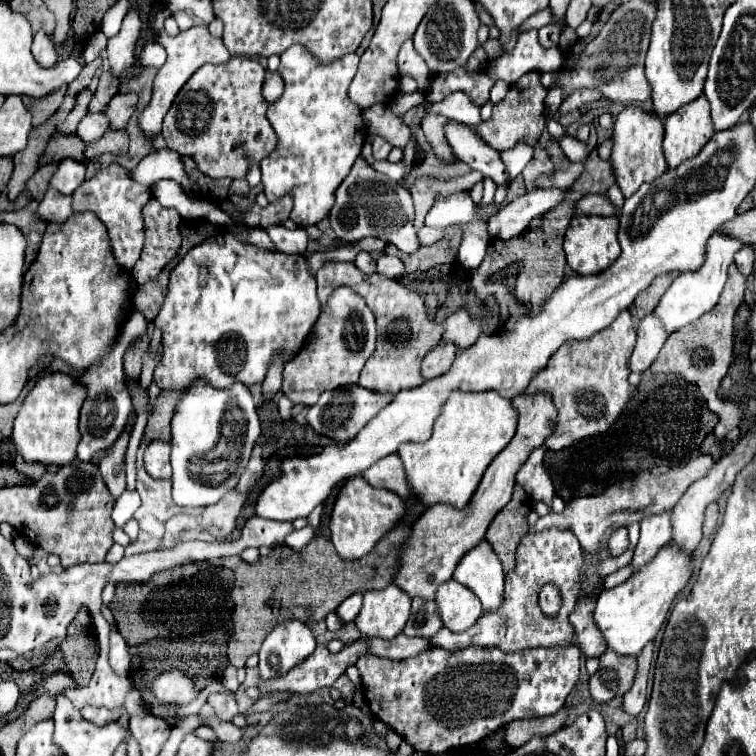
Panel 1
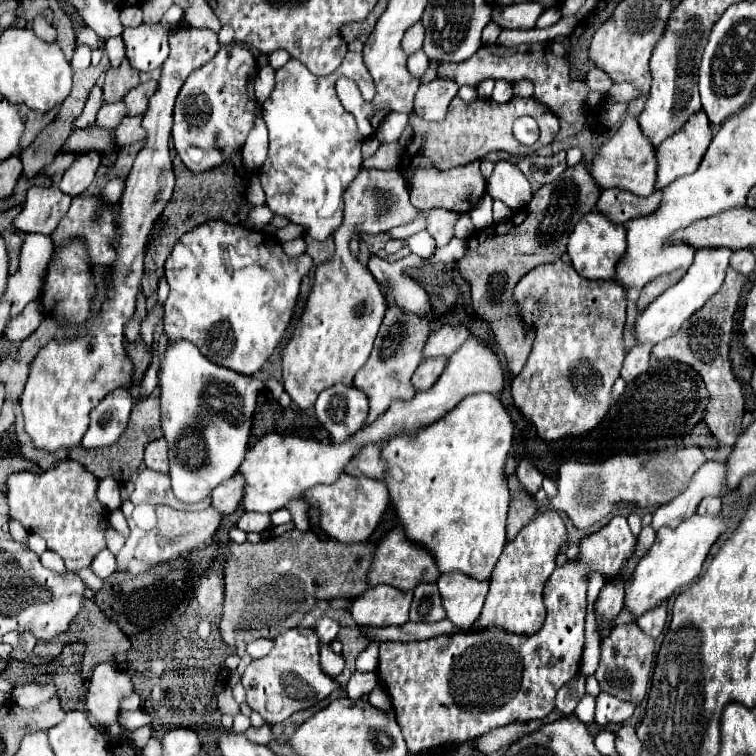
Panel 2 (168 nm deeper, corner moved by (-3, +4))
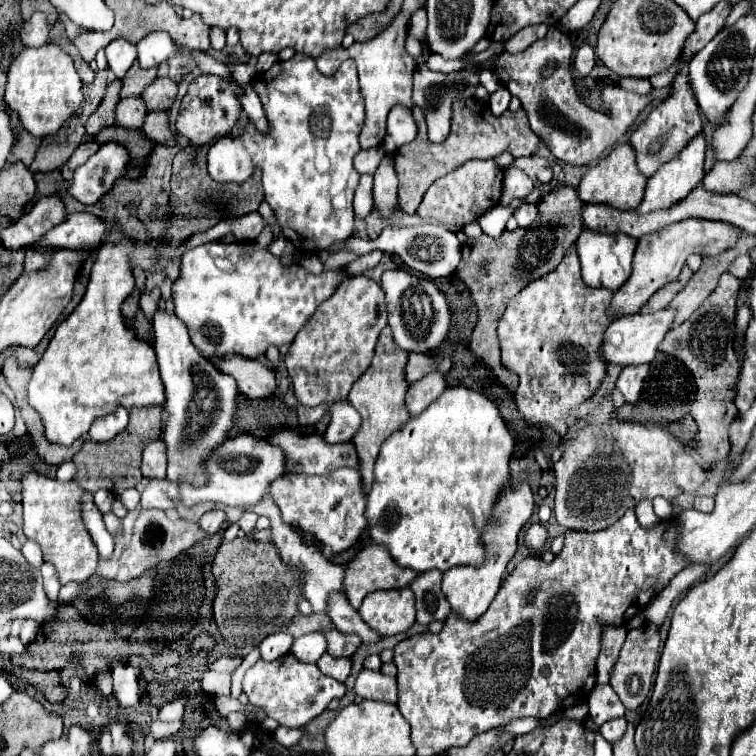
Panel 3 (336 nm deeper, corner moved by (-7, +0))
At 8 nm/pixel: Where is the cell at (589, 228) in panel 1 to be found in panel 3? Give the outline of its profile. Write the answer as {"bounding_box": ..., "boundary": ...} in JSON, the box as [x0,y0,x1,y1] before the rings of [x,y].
{"bounding_box":[576,229,636,291],"boundary":[[[584,229],[576,241],[576,251],[582,265],[582,279],[590,287],[604,287],[616,291],[632,273],[632,257],[636,249],[636,239],[624,233],[600,233],[592,229]]]}

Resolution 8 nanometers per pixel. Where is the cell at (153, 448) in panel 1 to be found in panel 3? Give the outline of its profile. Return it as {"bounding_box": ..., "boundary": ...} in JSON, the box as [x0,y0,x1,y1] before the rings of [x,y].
{"bounding_box":[142,439,166,479],"boundary":[[[162,439],[146,445],[144,457],[142,457],[142,475],[144,477],[158,477],[158,479],[166,477],[166,453],[164,453],[164,449],[166,449],[166,445]]]}

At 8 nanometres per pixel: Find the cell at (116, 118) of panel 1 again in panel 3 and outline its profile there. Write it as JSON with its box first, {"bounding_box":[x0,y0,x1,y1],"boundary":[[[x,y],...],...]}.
{"bounding_box":[142,77,178,111],"boundary":[[[164,77],[164,79],[156,79],[152,85],[148,85],[142,93],[142,99],[148,107],[148,111],[168,111],[174,103],[178,95],[178,85]]]}

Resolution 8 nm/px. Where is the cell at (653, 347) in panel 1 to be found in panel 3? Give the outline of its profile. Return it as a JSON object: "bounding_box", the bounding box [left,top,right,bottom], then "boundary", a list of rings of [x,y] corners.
{"bounding_box":[616,365,650,403],"boundary":[[[628,365],[622,369],[622,373],[616,381],[616,387],[624,395],[626,403],[634,403],[640,397],[640,389],[642,389],[642,383],[644,383],[648,371],[650,371],[648,365]]]}

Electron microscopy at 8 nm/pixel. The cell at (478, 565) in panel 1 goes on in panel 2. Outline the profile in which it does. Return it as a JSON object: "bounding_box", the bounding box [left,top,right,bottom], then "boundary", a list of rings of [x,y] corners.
{"bounding_box":[382,393,514,579],"boundary":[[[474,393],[464,397],[464,401],[460,401],[460,405],[456,405],[456,409],[452,409],[452,413],[448,413],[448,417],[442,417],[440,421],[436,421],[436,425],[428,425],[428,429],[420,429],[420,437],[416,437],[416,441],[412,441],[412,437],[392,437],[392,441],[386,443],[386,447],[382,449],[382,461],[386,463],[384,469],[384,483],[388,487],[390,493],[390,503],[396,511],[396,517],[404,529],[404,535],[408,541],[428,549],[434,553],[434,561],[436,567],[446,573],[446,571],[462,571],[474,579],[488,579],[496,567],[496,561],[500,559],[500,553],[506,545],[506,513],[508,513],[508,505],[510,505],[510,489],[508,489],[508,479],[506,479],[506,459],[508,453],[512,449],[512,437],[514,437],[514,425],[506,413],[506,409],[502,407],[500,399],[496,395],[488,395],[488,393]]]}

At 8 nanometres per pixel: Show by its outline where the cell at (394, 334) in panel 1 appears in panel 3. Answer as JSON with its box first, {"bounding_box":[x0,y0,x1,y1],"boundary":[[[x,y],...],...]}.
{"bounding_box":[348,327,410,493],"boundary":[[[384,327],[378,339],[378,345],[376,345],[376,355],[372,359],[372,365],[352,385],[350,395],[348,395],[348,401],[362,415],[362,427],[352,441],[360,457],[360,475],[362,475],[366,493],[374,481],[374,463],[378,459],[382,441],[386,441],[386,437],[390,437],[394,431],[402,429],[402,425],[406,425],[406,421],[410,419],[410,411],[404,401],[406,391],[408,391],[408,381],[406,381],[406,371],[404,371],[406,363],[408,363],[408,351],[400,349],[392,337],[392,331]]]}

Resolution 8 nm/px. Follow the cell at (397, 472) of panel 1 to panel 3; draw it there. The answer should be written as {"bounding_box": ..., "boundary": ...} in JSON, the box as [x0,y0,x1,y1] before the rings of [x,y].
{"bounding_box":[270,429,360,475],"boundary":[[[292,429],[274,431],[270,441],[280,445],[284,453],[288,453],[288,457],[300,465],[300,473],[306,475],[326,475],[340,467],[360,467],[360,459],[352,441],[332,445],[320,435],[298,435]]]}

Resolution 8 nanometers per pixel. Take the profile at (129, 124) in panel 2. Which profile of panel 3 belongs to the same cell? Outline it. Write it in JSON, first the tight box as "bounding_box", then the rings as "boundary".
{"bounding_box":[140,111,172,145],"boundary":[[[166,111],[148,113],[140,131],[144,133],[146,139],[150,139],[158,145],[168,143],[172,139],[172,133],[170,133],[170,127],[168,127],[168,113]]]}

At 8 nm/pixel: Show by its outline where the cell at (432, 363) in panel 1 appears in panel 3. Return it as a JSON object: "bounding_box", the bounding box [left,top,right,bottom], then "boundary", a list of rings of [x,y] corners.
{"bounding_box":[406,371,448,417],"boundary":[[[432,371],[426,377],[422,377],[420,381],[412,383],[408,387],[408,395],[406,395],[406,405],[408,405],[408,411],[412,413],[412,417],[422,413],[432,401],[436,401],[436,397],[440,397],[446,387],[448,387],[448,383],[440,371]]]}

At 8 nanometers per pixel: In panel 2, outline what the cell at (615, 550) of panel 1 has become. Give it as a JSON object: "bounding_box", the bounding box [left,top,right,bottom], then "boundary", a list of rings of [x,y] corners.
{"bounding_box":[378,515,638,753],"boundary":[[[616,515],[600,531],[586,535],[580,541],[580,557],[576,561],[568,561],[564,567],[556,567],[546,581],[544,587],[546,621],[540,633],[518,637],[512,633],[504,633],[504,629],[480,629],[476,633],[438,635],[434,639],[414,643],[398,643],[398,641],[380,643],[378,677],[382,687],[392,697],[396,721],[402,729],[408,751],[420,753],[446,743],[466,743],[488,733],[490,729],[518,721],[544,719],[550,711],[554,711],[554,697],[558,689],[570,679],[574,679],[576,673],[580,671],[580,659],[584,651],[588,577],[594,571],[602,573],[606,581],[620,577],[622,565],[630,557],[634,557],[636,543],[638,539],[632,535],[626,517],[622,515]]]}

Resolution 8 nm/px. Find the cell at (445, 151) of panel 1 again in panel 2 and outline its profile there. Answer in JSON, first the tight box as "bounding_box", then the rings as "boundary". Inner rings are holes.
{"bounding_box":[400,97,560,191],"boundary":[[[454,97],[450,103],[450,109],[448,109],[448,117],[444,121],[428,123],[412,113],[410,127],[414,129],[414,135],[402,153],[402,165],[400,165],[400,173],[406,179],[408,191],[412,189],[412,175],[408,175],[408,169],[416,169],[416,167],[452,169],[452,167],[468,165],[476,159],[482,159],[490,151],[506,151],[510,155],[530,155],[536,149],[552,143],[560,131],[560,123],[550,113],[550,109],[544,107],[542,103],[538,103],[534,97],[530,97],[530,99],[512,97],[512,101],[508,101],[506,105],[496,105],[494,101],[488,103],[484,99],[476,99],[466,105],[460,97]],[[522,115],[536,117],[536,123],[540,127],[540,139],[532,147],[518,143],[512,135],[512,123]],[[406,153],[408,153],[408,163],[406,163]]]}

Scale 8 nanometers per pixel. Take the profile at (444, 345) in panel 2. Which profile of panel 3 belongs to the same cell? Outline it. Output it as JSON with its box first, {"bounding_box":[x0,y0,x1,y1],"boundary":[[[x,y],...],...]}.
{"bounding_box":[406,353,452,383],"boundary":[[[410,353],[408,365],[406,365],[406,377],[408,377],[408,383],[414,383],[432,371],[448,373],[450,367],[452,367],[450,357],[438,357],[430,353]]]}

